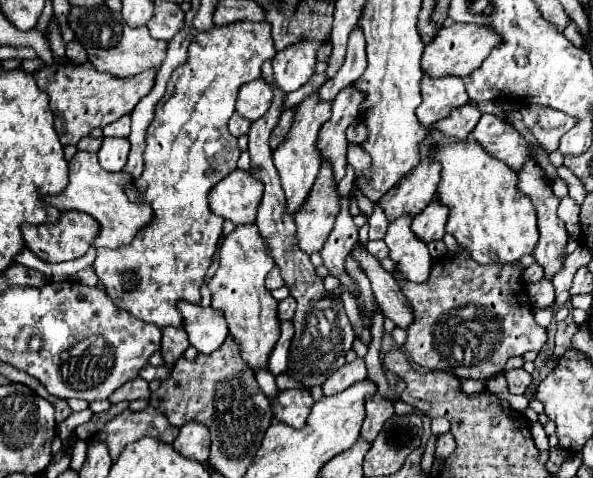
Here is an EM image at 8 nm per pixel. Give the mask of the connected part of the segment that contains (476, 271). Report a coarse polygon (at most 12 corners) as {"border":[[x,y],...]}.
{"border":[[462,246],[424,284],[404,346],[428,370],[486,380],[540,352],[520,262]]}

